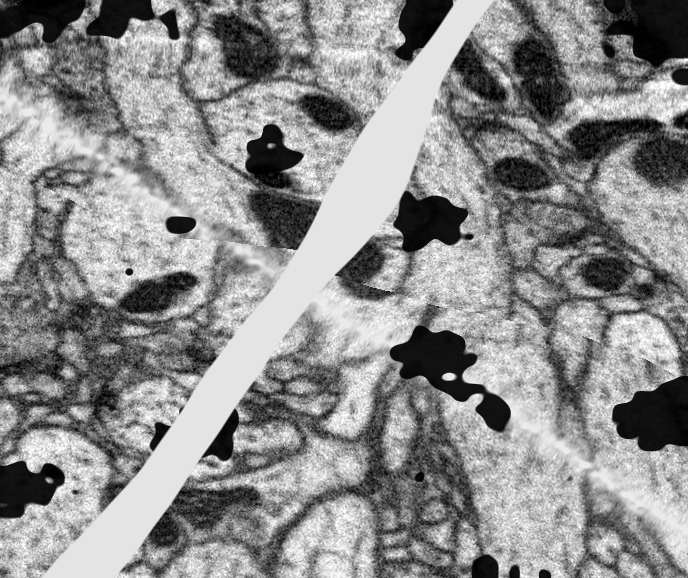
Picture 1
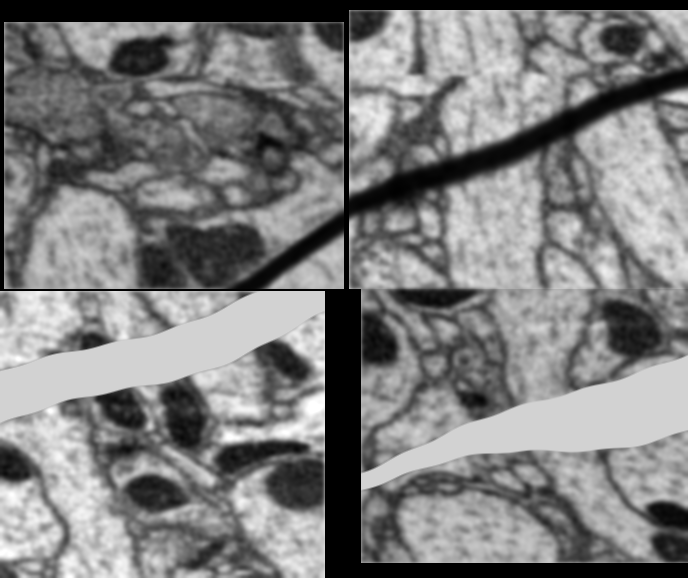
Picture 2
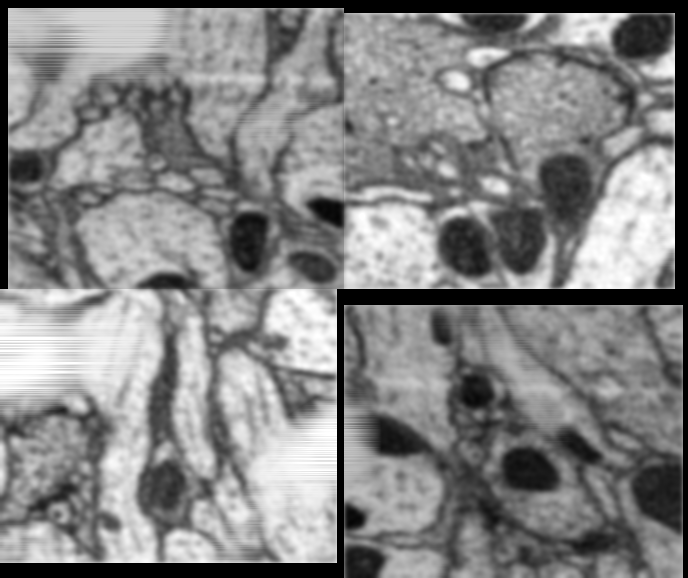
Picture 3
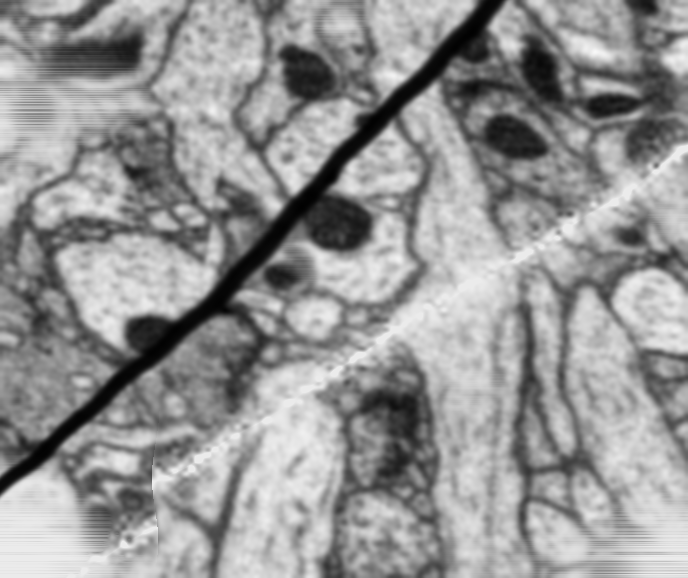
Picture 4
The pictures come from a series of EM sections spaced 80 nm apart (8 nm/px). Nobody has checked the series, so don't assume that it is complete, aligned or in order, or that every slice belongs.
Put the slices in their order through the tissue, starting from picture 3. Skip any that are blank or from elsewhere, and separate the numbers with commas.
3, 4, 2, 1

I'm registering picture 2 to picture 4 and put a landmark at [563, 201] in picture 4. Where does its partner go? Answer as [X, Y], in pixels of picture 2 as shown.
[201, 545]

